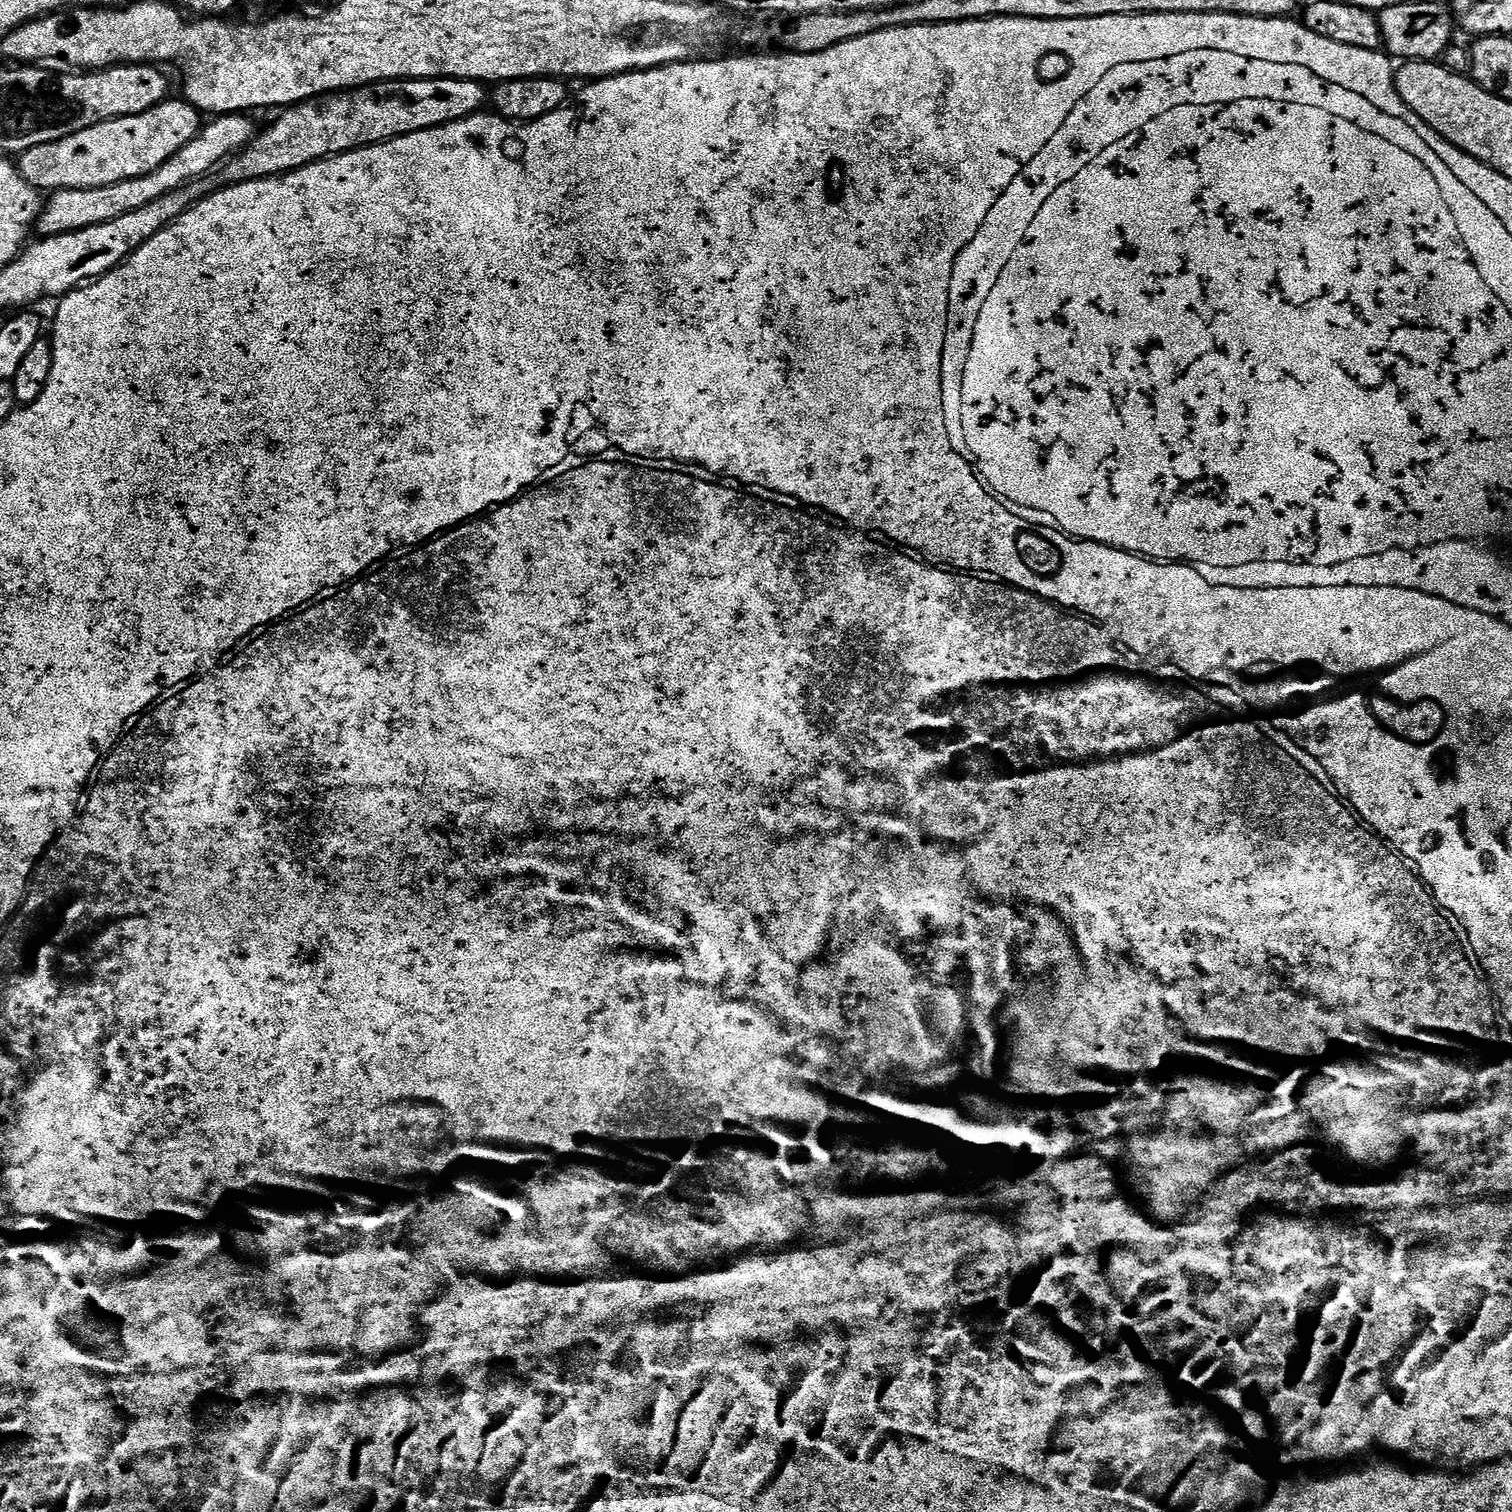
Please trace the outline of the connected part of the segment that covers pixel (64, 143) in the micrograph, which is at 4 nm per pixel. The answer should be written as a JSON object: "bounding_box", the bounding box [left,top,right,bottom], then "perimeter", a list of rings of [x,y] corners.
{"bounding_box":[18,98,202,193],"perimeter":[[[169,98],[163,104],[154,106],[149,112],[120,116],[117,120],[107,120],[98,126],[90,126],[78,134],[70,134],[58,142],[46,142],[30,150],[19,153],[18,167],[20,173],[30,186],[41,193],[61,192],[63,188],[101,188],[117,184],[123,180],[133,180],[158,170],[172,156],[187,147],[199,135],[202,127],[202,114],[194,105],[183,98]]]}

